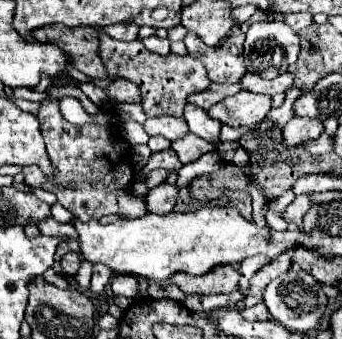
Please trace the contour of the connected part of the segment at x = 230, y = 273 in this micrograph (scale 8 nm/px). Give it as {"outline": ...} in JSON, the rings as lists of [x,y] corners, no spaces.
{"outline":[[[218,266],[212,274],[202,276],[172,274],[170,282],[186,294],[228,294],[238,288],[238,278],[240,274],[232,266]]]}

